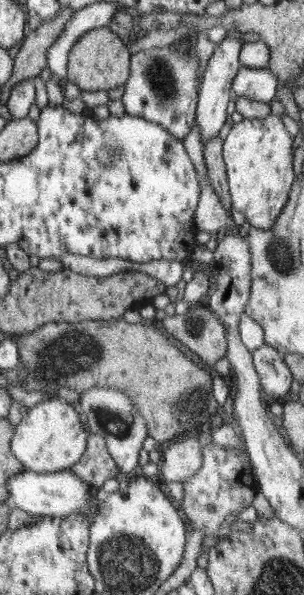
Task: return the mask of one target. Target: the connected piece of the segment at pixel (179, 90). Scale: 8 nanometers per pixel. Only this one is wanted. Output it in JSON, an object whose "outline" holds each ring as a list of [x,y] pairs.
{"outline":[[[168,45],[166,49],[140,51],[132,55],[131,78],[125,83],[126,89],[122,96],[125,113],[160,124],[168,129],[173,136],[183,141],[193,129],[194,119],[198,117],[198,56],[195,45],[192,48],[178,48],[178,45]]]}

